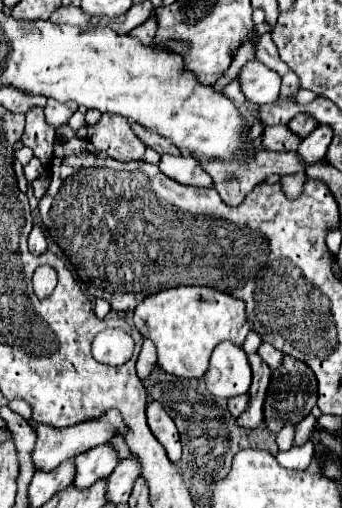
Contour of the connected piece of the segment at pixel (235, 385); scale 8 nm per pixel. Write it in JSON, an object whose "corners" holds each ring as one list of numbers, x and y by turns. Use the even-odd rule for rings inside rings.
{"corners":[[227,340,217,344,213,350,213,356,211,356,211,362,209,362,209,370,205,372,205,382,207,382,209,392,219,398,231,398,237,394,245,394,251,386,251,366,249,366,249,360,247,360,247,354,243,352,243,348,231,344]]}

